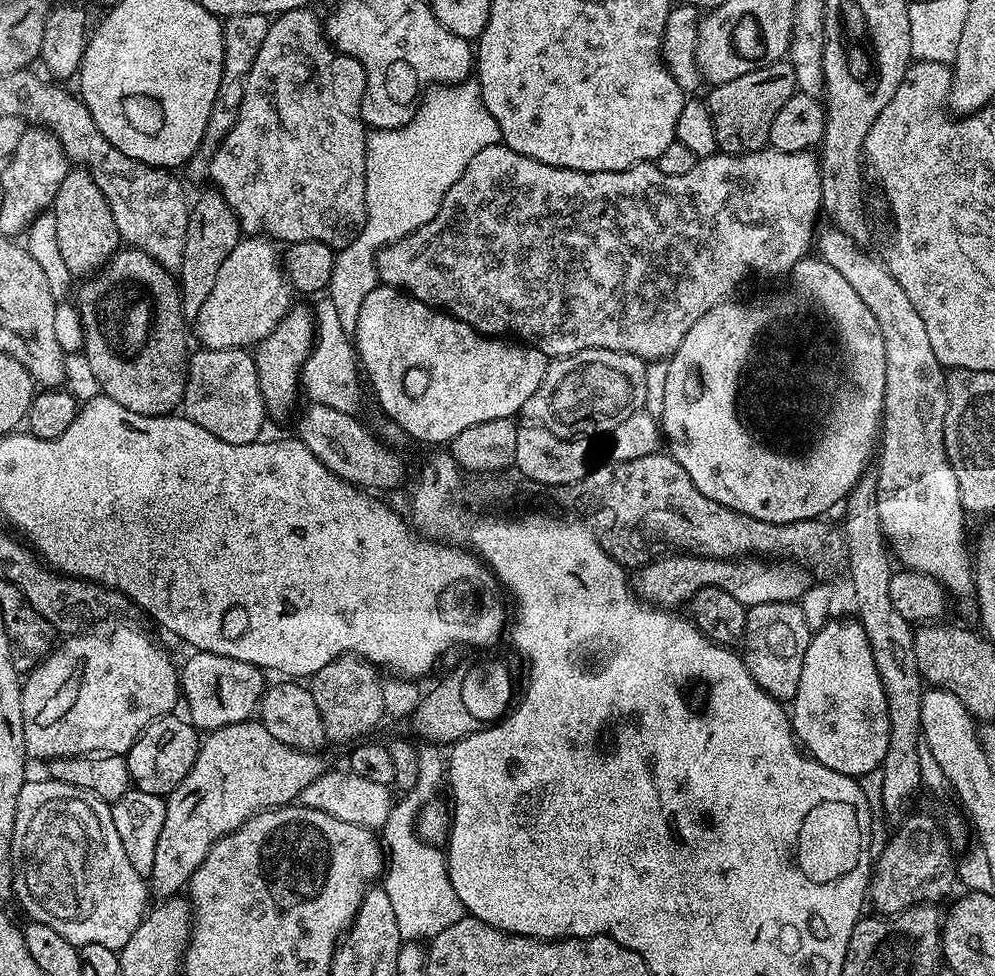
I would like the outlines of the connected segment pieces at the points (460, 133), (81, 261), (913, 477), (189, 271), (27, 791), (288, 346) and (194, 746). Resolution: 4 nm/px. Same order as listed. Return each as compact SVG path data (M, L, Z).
M469 78L458 84L449 82L425 91L412 120L394 130L381 128L366 136L366 222L362 230L339 253L338 260L352 272L338 270L330 276L326 296L334 302L339 321L349 334L355 333L360 319L358 310L366 302L366 294L378 287L373 271L376 255L387 244L406 238L414 230L426 226L442 198L470 166L470 158L478 150L500 140L498 122L482 102L479 83Z
M83 166L69 167L66 178L62 178L62 186L58 186L50 215L58 222L58 242L73 277L87 277L97 266L111 260L121 247L114 214L95 177Z
M828 226L828 229L825 230L824 233L821 231L819 235L815 237L814 240L814 248L817 252L819 259L825 260L826 262L830 262L830 266L834 266L834 270L838 270L838 274L842 274L842 278L846 278L850 282L850 286L854 286L854 290L858 290L858 298L862 298L862 302L866 302L866 308L870 310L874 314L874 318L878 318L878 330L882 330L882 342L884 343L884 361L886 362L886 374L884 375L884 410L882 413L882 443L878 448L878 460L880 456L880 468L878 467L878 471L876 472L876 501L878 502L878 518L880 519L880 526L884 531L884 538L887 544L887 547L891 549L894 553L894 556L897 556L898 559L901 560L903 567L905 569L911 570L913 572L921 572L922 574L926 574L930 578L934 578L941 586L943 586L945 592L948 593L949 597L953 601L960 600L960 612L964 616L976 616L978 612L978 605L976 602L976 577L974 575L974 560L970 555L970 548L968 552L968 544L964 541L964 519L966 519L966 513L964 511L964 507L962 506L962 502L960 501L960 491L958 490L958 478L954 478L954 470L950 466L950 458L946 454L946 446L944 445L944 415L946 414L946 406L948 405L948 386L946 383L946 372L945 369L938 362L938 358L934 358L934 350L930 346L930 338L926 335L926 325L922 322L922 318L918 318L918 310L914 310L914 306L910 302L910 298L906 298L906 290L902 290L902 286L898 286L898 282L894 278L894 274L890 269L888 269L887 263L883 259L875 260L874 257L871 256L868 252L863 252L861 245L854 239L850 238L846 234L842 234L842 230L838 230L834 226Z
M209 190L194 200L188 213L182 266L178 269L185 321L196 321L198 310L202 310L210 289L214 287L214 281L218 279L218 269L222 267L222 262L226 262L230 250L238 246L241 238L240 219L234 214L234 210L228 205L222 193Z
M51 778L43 779L29 779L22 786L22 794L18 802L16 843L12 858L14 862L14 886L12 891L15 899L17 901L20 899L21 906L29 912L29 917L32 920L37 920L46 926L50 926L50 930L58 930L58 934L62 934L62 938L66 938L66 942L77 946L89 944L90 942L98 942L102 946L110 946L118 950L122 946L126 946L126 942L130 942L130 934L134 934L134 930L138 930L141 920L146 915L146 909L149 907L149 885L146 883L145 877L140 876L138 870L134 870L134 866L130 866L130 858L126 858L126 849L122 846L122 838L118 838L118 830L114 830L114 818L112 817L109 801L98 798L78 786L66 786L66 782L58 782Z
M293 306L274 326L274 330L261 344L255 345L254 357L256 361L258 382L264 403L267 405L267 415L272 420L284 420L288 416L287 408L296 400L296 387L301 387L301 368L312 352L316 335L316 323L313 313L307 308Z
M169 714L151 720L126 754L131 783L146 794L168 797L190 774L202 743L202 736L183 715Z

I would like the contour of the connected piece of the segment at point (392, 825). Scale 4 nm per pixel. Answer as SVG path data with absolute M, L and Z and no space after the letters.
M431 742L421 743L418 747L418 778L412 789L403 793L393 803L390 818L386 818L382 829L382 847L386 857L382 887L390 897L394 919L398 921L398 930L404 938L411 937L408 936L411 932L425 938L437 936L442 930L446 930L446 926L454 926L454 922L458 922L466 915L458 894L454 894L447 859L443 855L435 856L432 853L435 851L428 850L428 853L418 853L412 860L412 840L414 841L416 820L425 804L433 799L432 791L439 784L443 785L445 780L445 753Z

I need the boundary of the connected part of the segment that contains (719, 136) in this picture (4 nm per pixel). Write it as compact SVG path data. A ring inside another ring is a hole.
M787 59L761 64L750 74L742 74L725 84L715 85L706 96L710 118L714 124L717 149L730 156L759 152L768 144L770 125L782 105L797 92L794 70Z

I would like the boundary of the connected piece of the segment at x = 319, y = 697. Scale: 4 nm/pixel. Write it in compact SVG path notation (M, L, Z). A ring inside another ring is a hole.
M349 654L334 658L334 662L326 662L322 670L318 670L310 677L310 691L314 698L314 706L318 706L318 714L322 714L322 726L329 741L359 741L367 737L364 735L380 719L385 719L381 673L375 664L361 656Z

